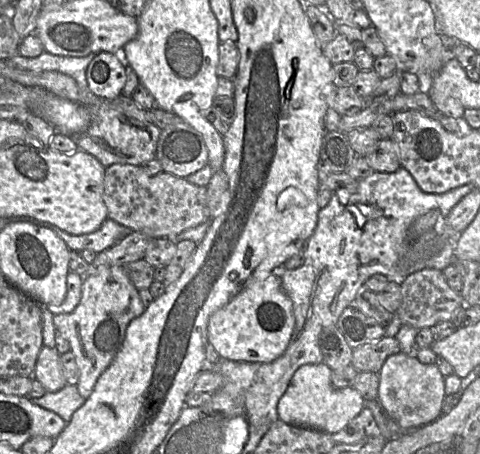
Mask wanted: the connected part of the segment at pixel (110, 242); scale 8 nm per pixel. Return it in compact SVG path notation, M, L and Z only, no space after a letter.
M109 218L102 223L97 231L79 236L69 234L48 222L45 222L45 226L34 225L53 231L66 243L71 251L91 250L96 254L109 249L132 232L130 228L120 225Z

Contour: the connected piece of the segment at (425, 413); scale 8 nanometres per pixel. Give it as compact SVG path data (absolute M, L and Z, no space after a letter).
M399 352L387 358L379 372L378 402L387 417L404 429L417 429L441 416L445 377L436 364L422 364L414 354Z

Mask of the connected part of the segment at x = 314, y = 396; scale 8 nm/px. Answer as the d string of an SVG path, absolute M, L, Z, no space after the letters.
M306 364L294 373L277 405L278 419L325 433L338 433L365 408L365 400L352 388L337 388L331 381L332 370L325 364Z

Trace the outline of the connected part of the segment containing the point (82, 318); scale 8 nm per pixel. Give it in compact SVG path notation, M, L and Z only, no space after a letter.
M123 266L101 269L83 277L81 300L69 314L53 316L57 333L68 340L80 371L79 393L87 399L93 392L100 375L110 366L121 349L129 323L145 311L139 290L130 281Z

